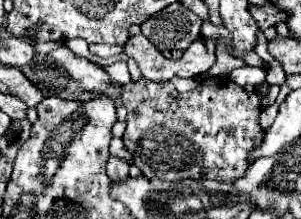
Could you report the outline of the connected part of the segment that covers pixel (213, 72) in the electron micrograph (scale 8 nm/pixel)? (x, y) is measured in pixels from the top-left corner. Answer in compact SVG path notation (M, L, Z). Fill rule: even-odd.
M218 43L218 47L216 47L216 55L218 55L216 65L203 74L203 79L226 75L226 73L230 73L230 71L234 71L234 69L238 69L238 67L244 65L242 59L236 59L236 57L232 57L232 55L226 53L224 43Z

